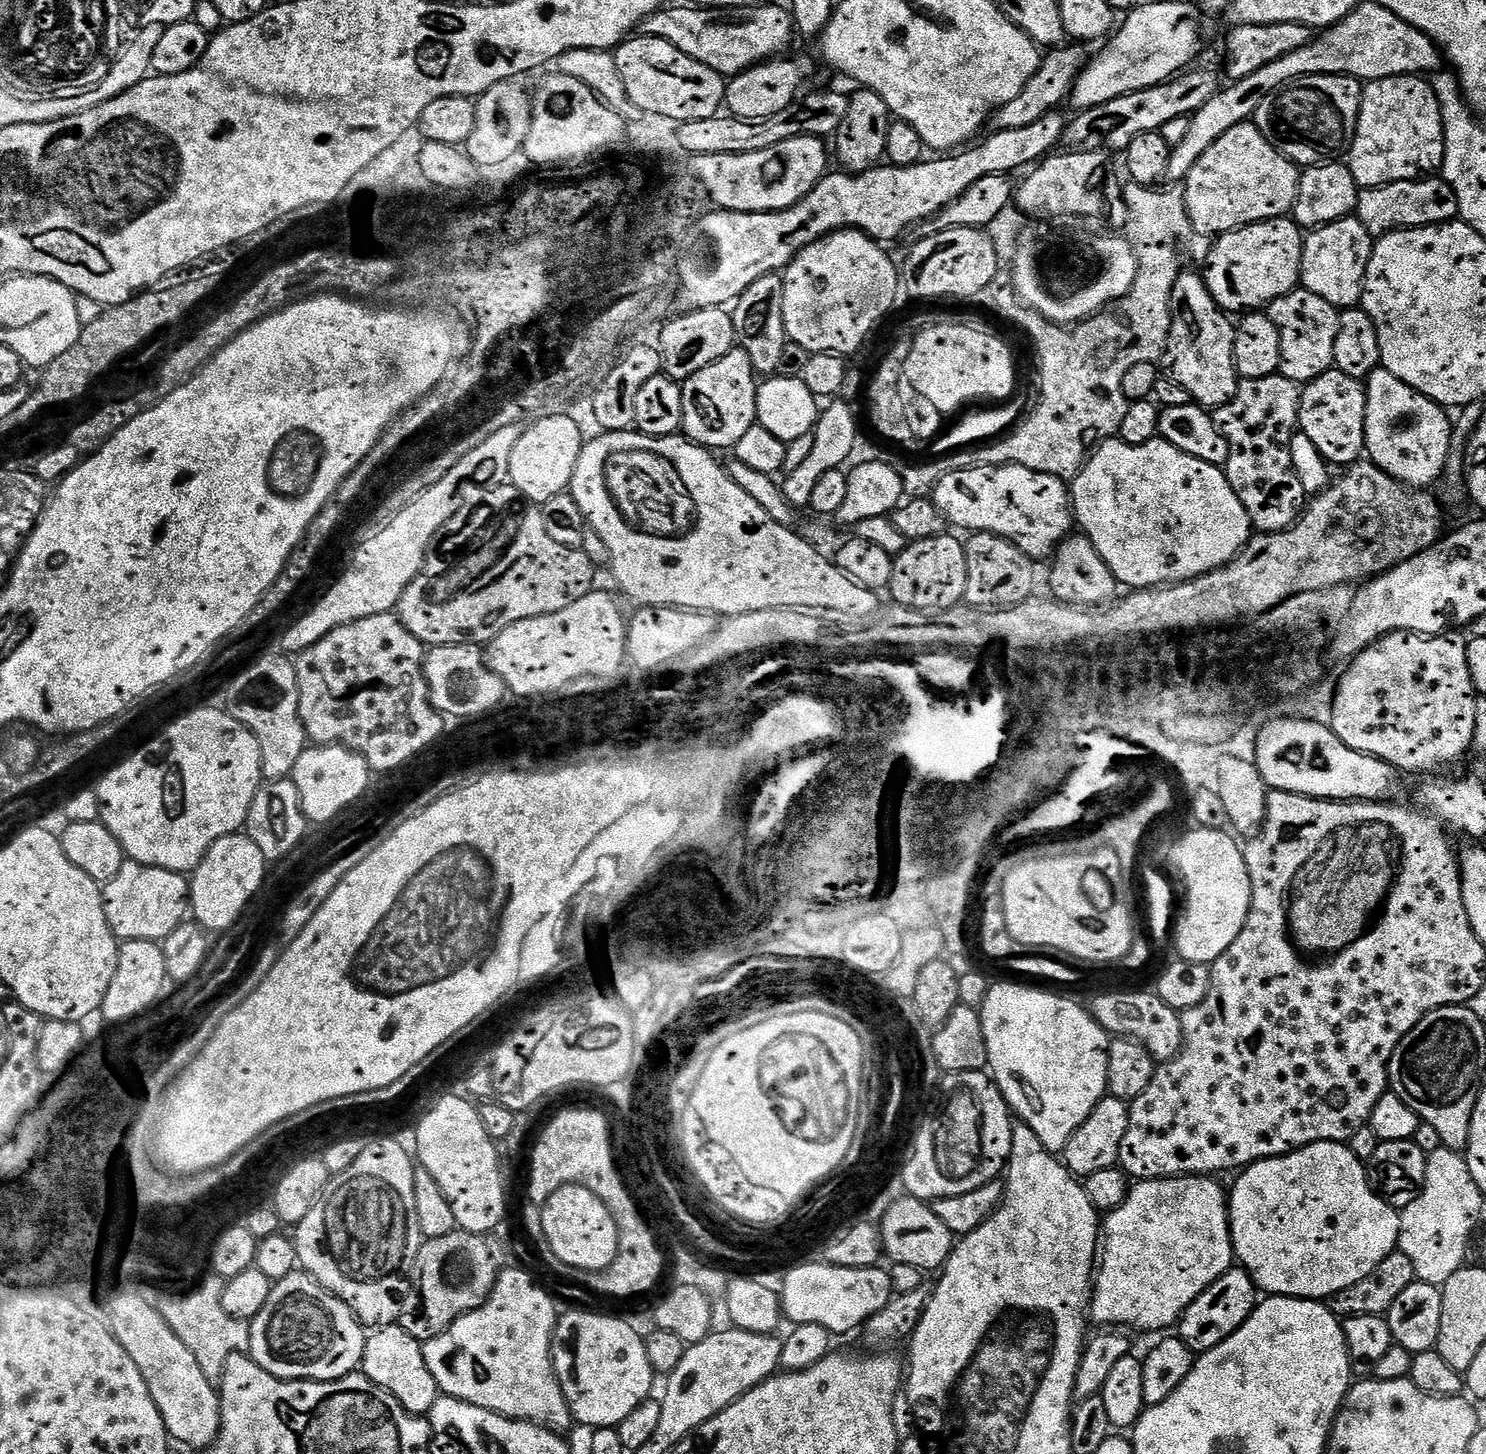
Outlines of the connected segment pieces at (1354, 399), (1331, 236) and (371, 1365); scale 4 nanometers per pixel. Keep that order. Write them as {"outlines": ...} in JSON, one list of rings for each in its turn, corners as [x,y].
{"outlines":[[[[1335,370],[1323,372],[1318,378],[1314,378],[1308,384],[1303,385],[1300,393],[1300,423],[1298,425],[1299,431],[1306,434],[1306,438],[1310,438],[1310,442],[1314,442],[1314,446],[1318,446],[1318,450],[1324,455],[1324,459],[1328,461],[1329,465],[1337,466],[1336,464],[1344,464],[1343,466],[1351,466],[1365,455],[1366,449],[1364,446],[1364,427],[1366,426],[1366,402],[1368,401],[1368,394],[1365,385],[1359,380],[1350,378],[1350,374],[1342,374]]],[[[1355,218],[1335,220],[1304,236],[1300,284],[1310,294],[1326,298],[1335,308],[1355,308],[1364,299],[1364,279],[1372,257],[1374,238]]],[[[399,1323],[377,1328],[365,1339],[360,1368],[364,1376],[370,1378],[370,1382],[394,1394],[401,1406],[414,1416],[428,1414],[438,1397],[434,1374],[430,1374],[430,1366],[426,1366],[423,1343],[410,1338],[410,1334],[406,1334],[406,1330],[402,1330]]]]}

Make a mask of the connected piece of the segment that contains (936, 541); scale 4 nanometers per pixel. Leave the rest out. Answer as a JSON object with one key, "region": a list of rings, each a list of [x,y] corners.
{"region":[[[956,534],[922,538],[909,543],[892,561],[892,577],[887,591],[901,604],[901,609],[929,614],[935,608],[957,607],[966,594],[965,541]]]}

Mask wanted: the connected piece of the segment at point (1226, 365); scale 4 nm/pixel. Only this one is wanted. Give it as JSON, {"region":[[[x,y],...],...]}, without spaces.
{"region":[[[1181,271],[1178,282],[1174,284],[1172,291],[1172,325],[1168,335],[1168,350],[1162,361],[1162,372],[1168,376],[1184,392],[1189,392],[1191,399],[1205,410],[1215,410],[1226,406],[1234,398],[1238,390],[1241,377],[1236,375],[1236,359],[1234,358],[1234,342],[1236,330],[1229,313],[1214,302],[1210,290],[1206,286],[1203,275],[1199,271]]]}

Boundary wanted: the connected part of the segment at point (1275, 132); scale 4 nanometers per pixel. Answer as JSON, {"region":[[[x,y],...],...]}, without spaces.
{"region":[[[1303,76],[1288,85],[1254,117],[1264,136],[1297,166],[1331,164],[1352,146],[1360,113],[1361,81],[1353,76]]]}

